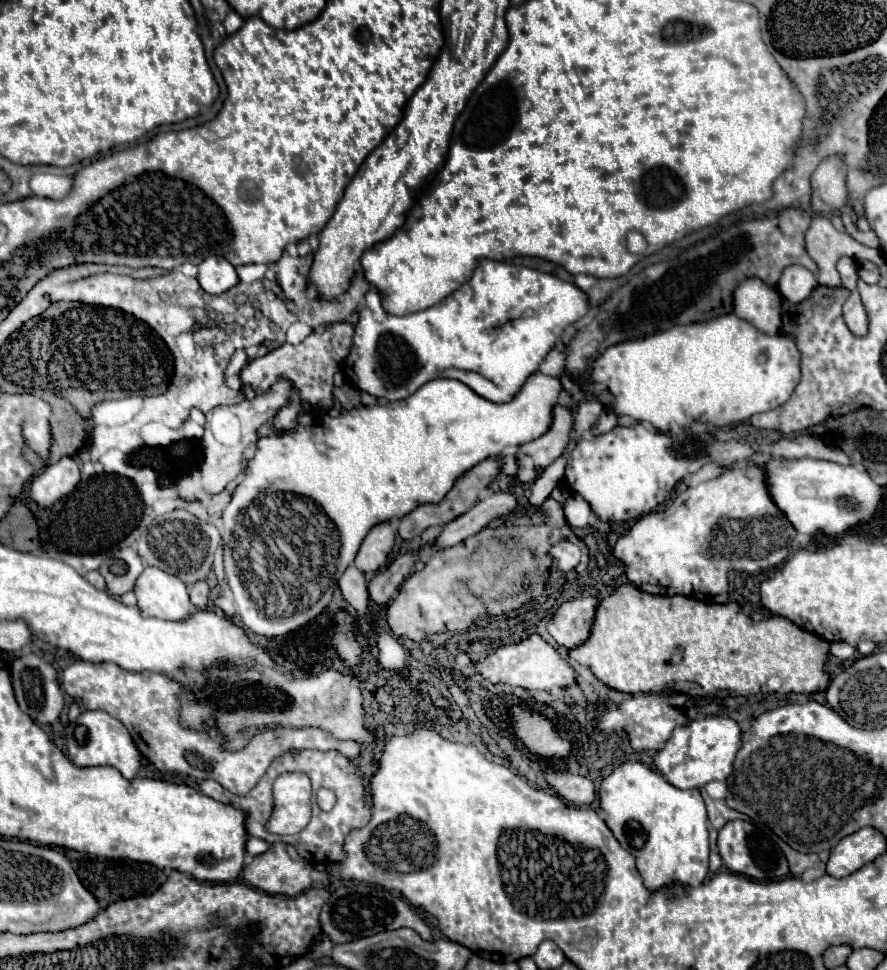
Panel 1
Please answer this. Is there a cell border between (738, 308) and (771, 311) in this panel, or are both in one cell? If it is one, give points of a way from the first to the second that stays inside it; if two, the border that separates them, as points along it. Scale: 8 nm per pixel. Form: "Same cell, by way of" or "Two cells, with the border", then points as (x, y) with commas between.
Same cell, by way of (764, 315)

